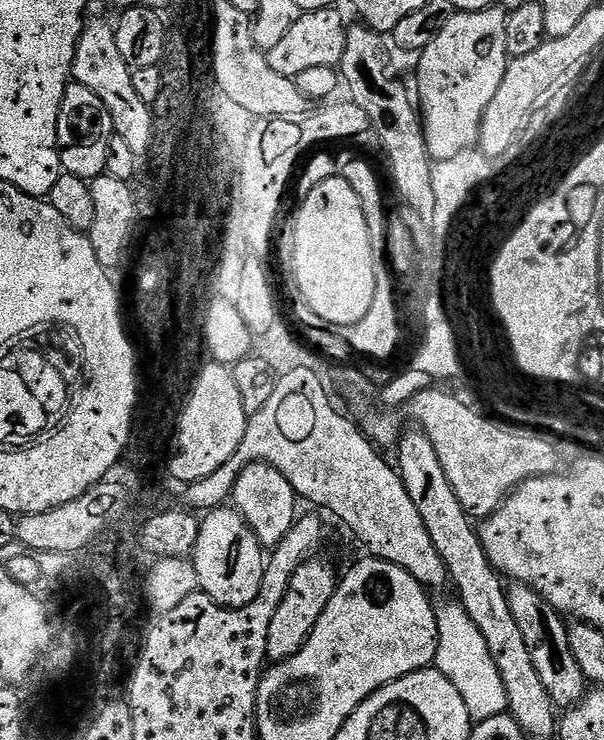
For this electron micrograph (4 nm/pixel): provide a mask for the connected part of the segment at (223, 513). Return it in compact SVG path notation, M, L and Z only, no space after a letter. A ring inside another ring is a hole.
M235 507L213 508L205 516L200 520L196 549L190 556L190 561L197 568L199 591L204 592L222 608L245 608L260 593L266 563L265 549L255 530L245 522Z

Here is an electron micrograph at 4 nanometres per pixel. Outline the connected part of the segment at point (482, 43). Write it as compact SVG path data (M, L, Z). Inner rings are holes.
M493 6L477 12L456 12L450 22L419 53L416 64L416 88L420 91L418 96L418 112L422 117L425 145L428 155L433 161L454 160L459 161L460 155L467 148L475 149L480 138L482 118L494 102L494 94L498 94L498 86L502 86L502 78L506 78L506 70L510 57L506 50L506 22L508 13L499 6Z

